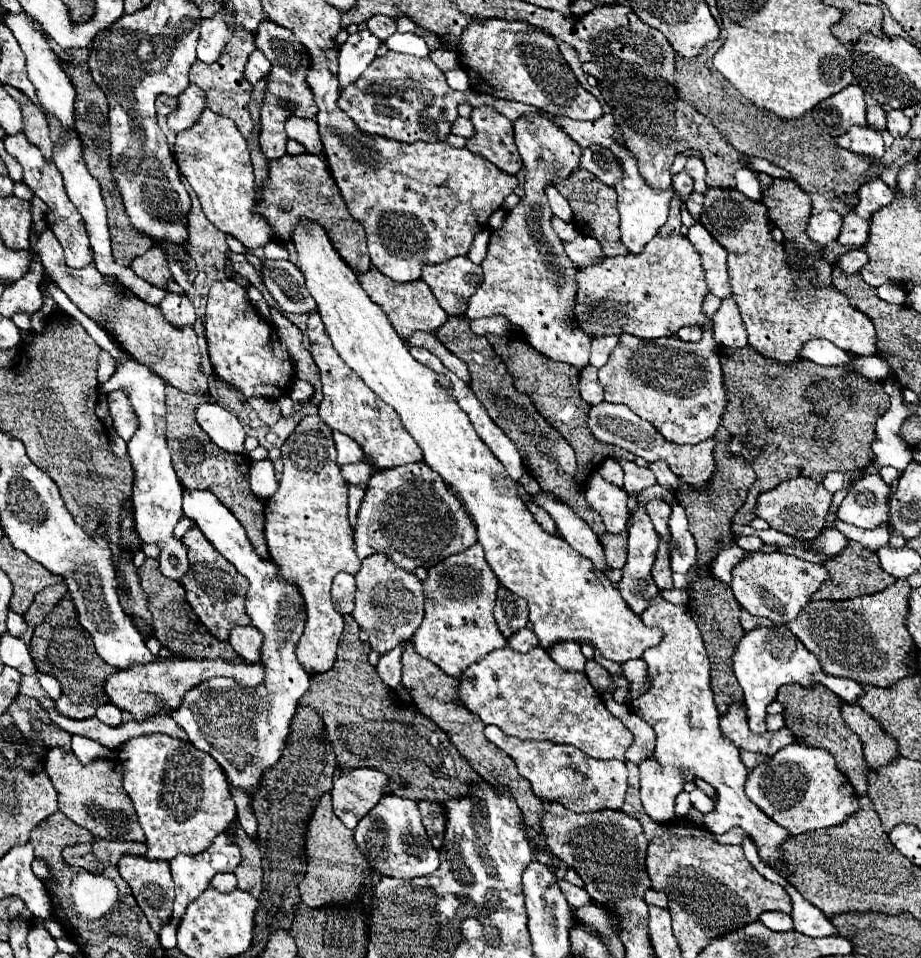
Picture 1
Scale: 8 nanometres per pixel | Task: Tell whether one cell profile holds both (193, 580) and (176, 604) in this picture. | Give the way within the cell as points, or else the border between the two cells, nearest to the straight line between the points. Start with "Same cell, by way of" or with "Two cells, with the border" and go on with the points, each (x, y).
Two cells, with the border (180, 581), (185, 589), (187, 602), (195, 611), (195, 614), (197, 614), (199, 620), (205, 625), (205, 628), (215, 638), (228, 641)

